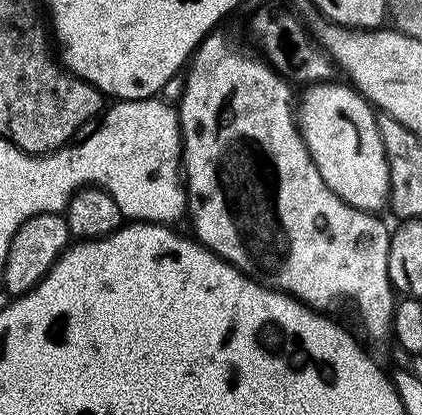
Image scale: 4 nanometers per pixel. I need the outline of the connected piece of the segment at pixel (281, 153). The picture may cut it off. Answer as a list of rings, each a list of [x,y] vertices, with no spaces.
[[[212,33],[195,49],[195,54],[186,72],[187,84],[183,87],[183,100],[177,103],[179,112],[179,129],[183,133],[183,162],[181,174],[185,180],[187,192],[187,211],[191,215],[191,227],[194,238],[210,249],[214,255],[219,255],[227,263],[232,263],[239,271],[265,287],[274,291],[285,291],[298,299],[300,303],[316,309],[327,309],[342,299],[348,299],[359,310],[359,323],[363,331],[371,339],[388,338],[391,335],[391,318],[397,302],[396,292],[389,281],[389,241],[391,231],[379,220],[378,214],[362,211],[349,206],[325,181],[321,181],[321,173],[317,173],[317,165],[313,165],[313,157],[303,140],[303,134],[297,122],[297,107],[291,104],[291,87],[284,76],[280,75],[270,63],[264,61],[258,54],[246,55],[231,39],[226,39],[220,33]]]

